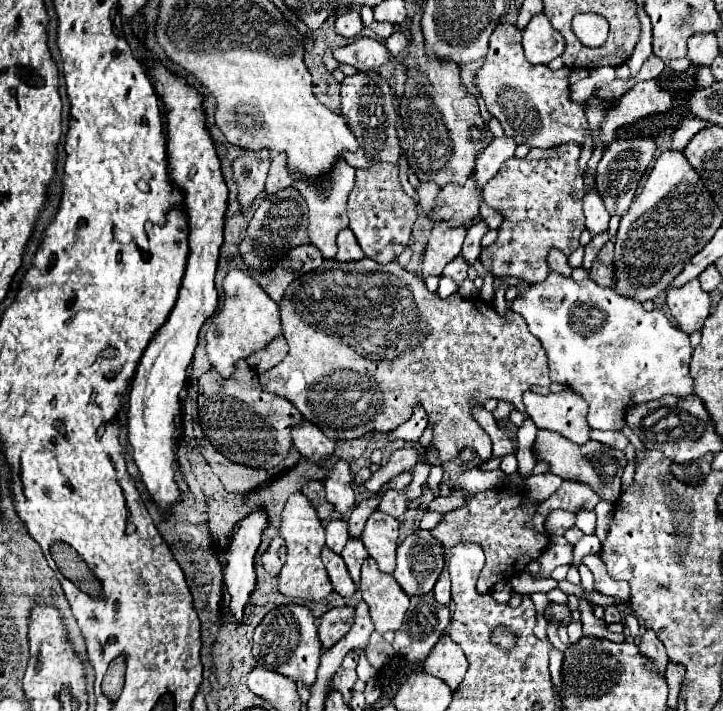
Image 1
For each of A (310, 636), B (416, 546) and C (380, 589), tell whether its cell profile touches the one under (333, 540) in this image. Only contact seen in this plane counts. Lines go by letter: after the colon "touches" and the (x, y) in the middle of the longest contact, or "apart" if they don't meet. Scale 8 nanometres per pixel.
A: apart
B: apart
C: apart

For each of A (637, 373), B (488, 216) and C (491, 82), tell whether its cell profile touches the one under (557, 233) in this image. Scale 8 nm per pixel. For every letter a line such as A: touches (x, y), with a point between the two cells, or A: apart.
A: touches (537, 280)
B: touches (494, 210)
C: touches (556, 146)

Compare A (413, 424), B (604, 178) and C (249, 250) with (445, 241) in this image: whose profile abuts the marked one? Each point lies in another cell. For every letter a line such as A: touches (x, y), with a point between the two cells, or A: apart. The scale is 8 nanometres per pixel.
A: apart
B: apart
C: apart

